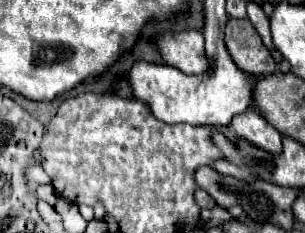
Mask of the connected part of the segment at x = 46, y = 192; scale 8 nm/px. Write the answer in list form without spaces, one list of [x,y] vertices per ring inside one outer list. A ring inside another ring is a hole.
[[[40,184],[40,186],[36,186],[36,192],[38,192],[38,196],[40,196],[42,200],[46,200],[50,206],[54,206],[56,200],[58,200],[58,196],[56,196],[56,192],[54,192],[54,188],[52,188],[50,184]]]

